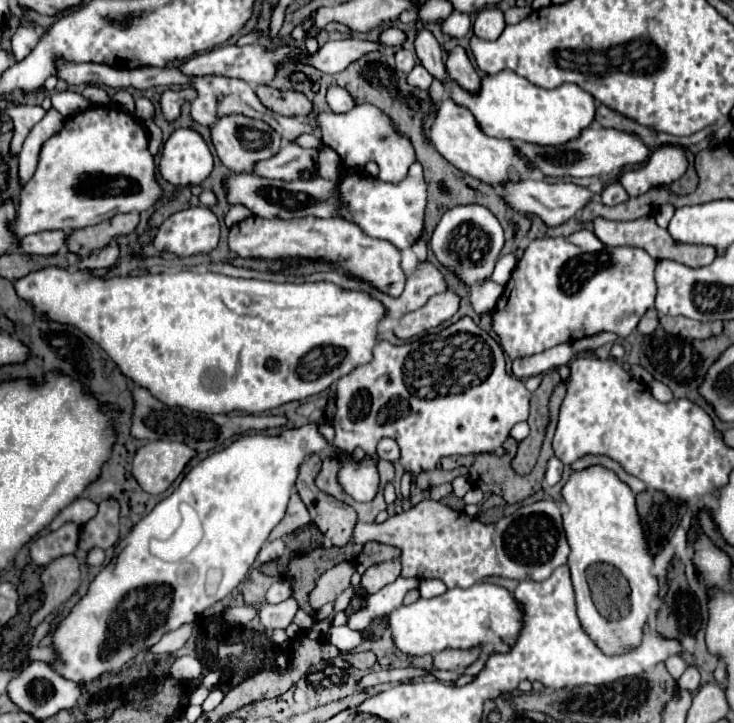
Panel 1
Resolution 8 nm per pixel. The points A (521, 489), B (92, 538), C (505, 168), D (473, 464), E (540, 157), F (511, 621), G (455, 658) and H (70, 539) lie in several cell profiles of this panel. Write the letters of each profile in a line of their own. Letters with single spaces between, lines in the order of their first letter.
A D
B
C
E
F
G
H

